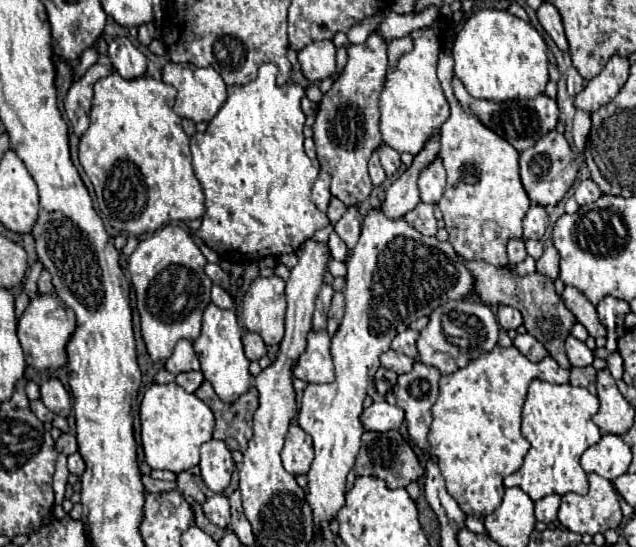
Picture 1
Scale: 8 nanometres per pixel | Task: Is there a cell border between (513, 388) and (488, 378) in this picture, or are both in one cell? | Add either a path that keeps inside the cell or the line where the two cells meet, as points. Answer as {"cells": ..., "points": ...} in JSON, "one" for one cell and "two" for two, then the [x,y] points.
{"cells":"one","points":[[497,389]]}

